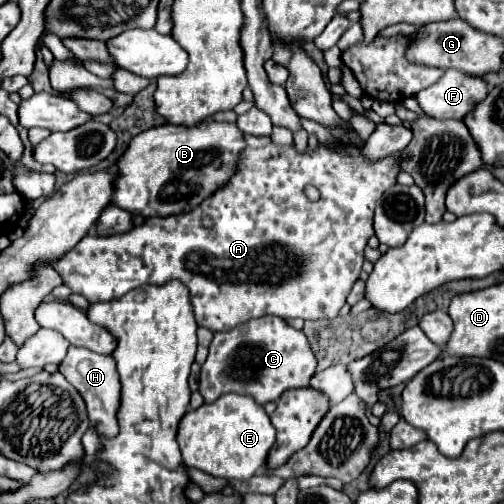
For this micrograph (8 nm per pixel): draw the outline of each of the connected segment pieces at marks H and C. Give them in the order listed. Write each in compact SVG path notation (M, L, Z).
M70 346L66 358L58 364L58 370L80 392L80 396L84 398L86 410L88 410L88 418L90 418L92 428L96 430L96 434L104 436L104 438L114 438L118 434L116 412L120 408L120 380L118 380L114 358L96 354L92 350Z
M276 316L244 322L228 332L216 332L208 358L200 370L200 394L204 402L214 402L226 392L250 394L258 404L278 400L286 390L306 388L316 372L316 356L302 330L288 326Z

